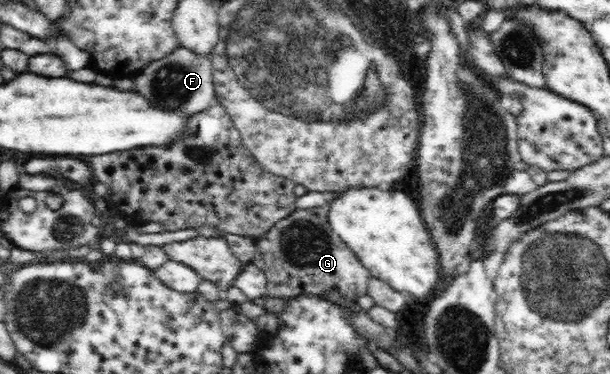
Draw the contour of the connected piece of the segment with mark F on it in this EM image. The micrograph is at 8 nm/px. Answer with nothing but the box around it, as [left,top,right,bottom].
[133,46,216,117]

